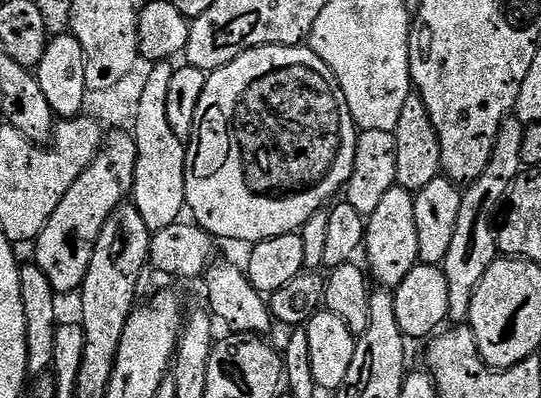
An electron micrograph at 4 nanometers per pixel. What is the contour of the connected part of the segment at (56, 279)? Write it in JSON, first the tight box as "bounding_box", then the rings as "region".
{"bounding_box":[33,133,136,296],"region":[[[107,133],[97,156],[86,171],[74,181],[72,188],[68,188],[64,200],[60,200],[60,204],[56,204],[56,212],[52,212],[48,224],[44,224],[44,228],[39,232],[36,245],[33,247],[33,249],[35,248],[33,261],[48,276],[55,295],[63,296],[62,294],[70,294],[73,290],[74,293],[81,291],[82,281],[88,272],[88,264],[92,260],[94,245],[96,240],[100,240],[100,232],[104,228],[108,216],[117,206],[123,205],[131,197],[134,188],[136,160],[135,139],[129,133],[127,135]]]}

